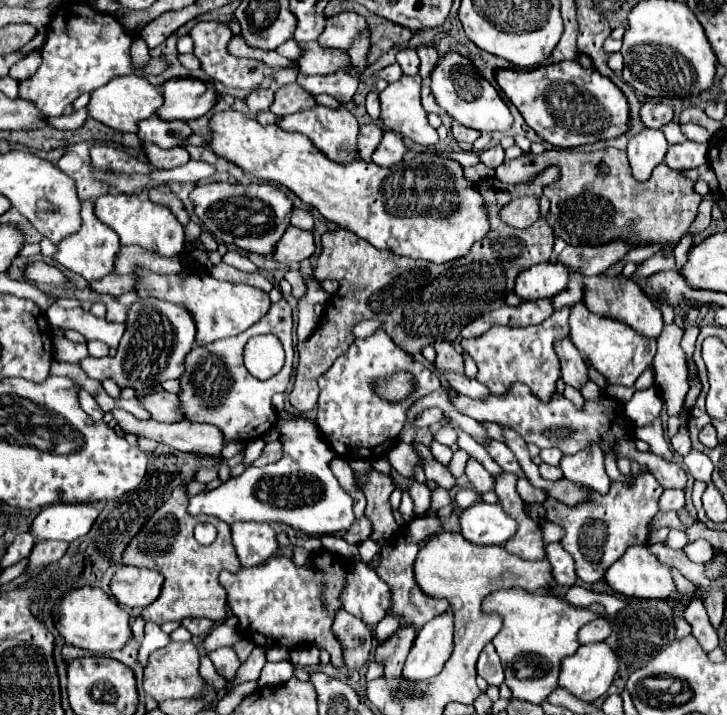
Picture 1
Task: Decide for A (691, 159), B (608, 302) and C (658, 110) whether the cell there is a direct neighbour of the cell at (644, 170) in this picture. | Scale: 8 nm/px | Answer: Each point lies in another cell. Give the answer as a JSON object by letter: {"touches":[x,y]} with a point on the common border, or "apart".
{"A":{"touches":[666,153]},"B":"apart","C":{"touches":[652,128]}}

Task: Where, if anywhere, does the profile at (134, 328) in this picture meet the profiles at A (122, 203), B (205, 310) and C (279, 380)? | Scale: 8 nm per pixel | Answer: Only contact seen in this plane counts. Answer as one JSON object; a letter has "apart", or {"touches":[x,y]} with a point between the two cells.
{"A":"apart","B":{"touches":[177,303]},"C":{"touches":[186,362]}}

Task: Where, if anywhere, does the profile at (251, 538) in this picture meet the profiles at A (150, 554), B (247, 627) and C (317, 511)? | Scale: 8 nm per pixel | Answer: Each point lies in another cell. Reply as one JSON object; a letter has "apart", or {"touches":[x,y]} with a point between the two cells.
{"A":{"touches":[234,547]},"B":{"touches":[261,563]},"C":{"touches":[254,522]}}

